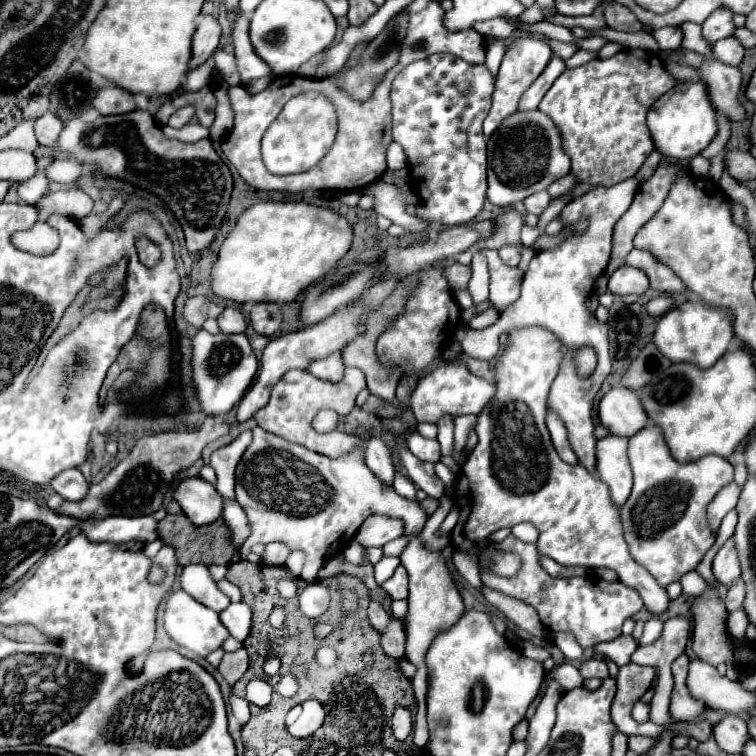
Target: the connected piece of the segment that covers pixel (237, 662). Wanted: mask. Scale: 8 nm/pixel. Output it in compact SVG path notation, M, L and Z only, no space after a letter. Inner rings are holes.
M239 649L233 653L225 653L225 657L219 665L219 673L225 677L225 681L229 685L235 685L243 677L247 667L249 667L249 655L245 649Z

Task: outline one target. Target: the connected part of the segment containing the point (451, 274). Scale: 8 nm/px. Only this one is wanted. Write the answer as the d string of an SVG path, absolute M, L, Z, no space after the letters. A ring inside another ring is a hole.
M455 261L455 263L451 263L451 265L447 265L443 269L443 275L445 275L449 287L453 291L459 291L459 289L467 289L467 283L469 283L469 277L471 277L471 269Z

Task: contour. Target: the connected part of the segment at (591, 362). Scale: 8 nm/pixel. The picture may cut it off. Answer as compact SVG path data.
M583 347L579 349L579 353L573 355L575 357L575 363L577 363L577 369L581 375L591 375L595 365L597 365L597 357L595 357L595 351L591 347Z

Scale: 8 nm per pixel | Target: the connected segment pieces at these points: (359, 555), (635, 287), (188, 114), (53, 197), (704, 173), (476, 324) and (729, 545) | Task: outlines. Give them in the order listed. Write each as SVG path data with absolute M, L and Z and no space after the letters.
M355 539L348 544L347 549L343 551L345 560L354 564L359 565L363 560L364 548Z
M623 265L619 269L613 271L613 275L609 277L609 285L607 289L615 295L643 295L649 289L649 277L635 267Z
M187 105L187 107L181 107L181 109L177 109L171 117L169 117L169 121L167 121L167 125L169 127L183 127L183 125L187 125L191 119L195 117L195 107L191 107L191 105Z
M71 189L71 191L57 191L45 195L39 203L39 217L47 219L51 213L61 213L67 217L83 219L91 213L93 209L93 199L81 191L81 189Z
M697 155L697 157L693 157L691 161L689 161L689 165L691 165L691 173L695 175L695 177L709 177L709 161L707 159L703 159L701 155Z
M489 307L481 313L475 313L473 315L473 329L485 329L485 327L493 325L497 321L497 317L499 317L499 313L495 313L493 307Z
M727 539L725 545L717 551L717 555L713 559L713 575L725 587L729 587L731 581L735 581L741 575L739 557L737 557L737 549L735 549L733 539Z

